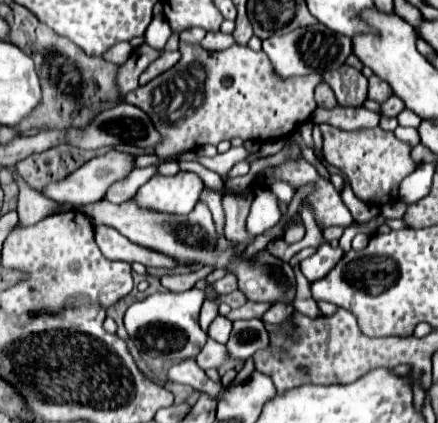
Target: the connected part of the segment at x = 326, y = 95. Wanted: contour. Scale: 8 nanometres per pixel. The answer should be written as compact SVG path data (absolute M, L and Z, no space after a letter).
M322 81L322 83L318 83L318 87L316 87L314 95L316 95L318 107L326 107L326 109L336 107L336 97L334 97L334 91L328 87L328 83L324 83L324 81Z

